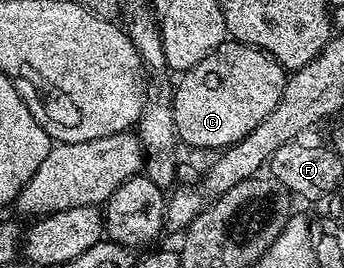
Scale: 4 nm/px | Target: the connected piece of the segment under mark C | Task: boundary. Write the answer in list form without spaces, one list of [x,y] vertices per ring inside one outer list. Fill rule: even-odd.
[[[226,40],[215,52],[207,55],[207,59],[203,59],[182,76],[185,78],[178,83],[177,90],[171,96],[176,134],[189,145],[218,149],[217,151],[228,149],[237,141],[242,141],[252,129],[263,123],[263,119],[267,119],[267,115],[271,115],[271,111],[275,111],[283,95],[286,76],[286,69],[270,53],[264,53],[254,45]]]

